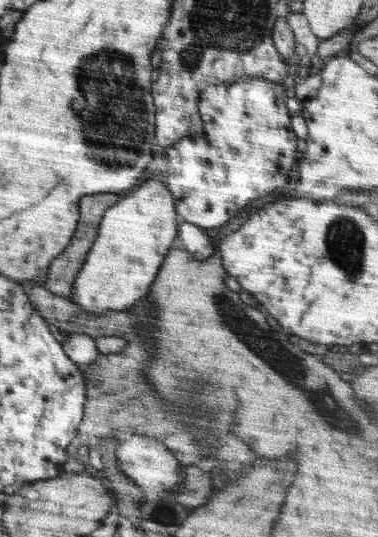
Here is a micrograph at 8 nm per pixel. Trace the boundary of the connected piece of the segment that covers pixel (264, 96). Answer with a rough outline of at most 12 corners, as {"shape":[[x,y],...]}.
{"shape":[[206,85],[165,149],[181,222],[216,230],[296,164],[286,88]]}

